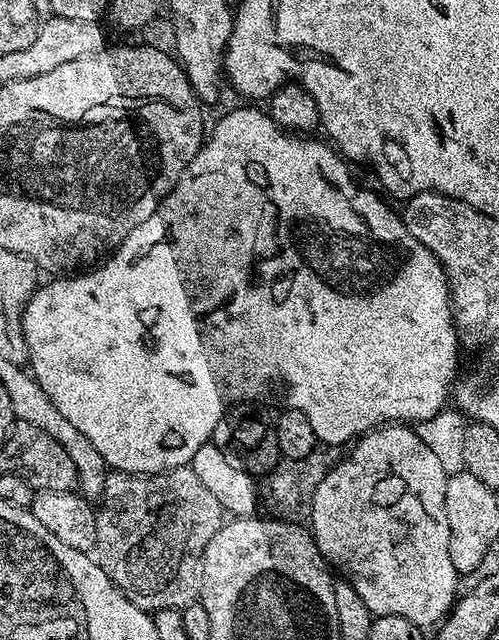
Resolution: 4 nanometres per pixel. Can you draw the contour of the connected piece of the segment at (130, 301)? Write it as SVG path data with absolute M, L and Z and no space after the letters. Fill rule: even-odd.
M237 108L234 112L227 113L214 128L212 125L201 149L195 154L192 162L186 166L185 172L179 178L177 185L162 198L161 204L158 205L155 212L149 218L144 219L143 222L139 222L139 226L135 226L135 230L131 230L131 234L127 234L127 238L123 238L123 242L108 253L103 262L98 263L96 267L84 274L69 274L64 278L50 279L53 280L50 284L42 283L37 291L25 301L25 315L21 318L21 327L31 349L32 375L47 394L47 398L51 398L51 402L55 402L55 406L59 406L59 414L63 414L63 418L67 418L67 422L71 422L71 426L75 426L75 430L79 430L79 434L83 434L83 438L87 438L87 442L91 442L91 446L95 446L95 450L99 450L99 454L104 458L110 469L139 474L140 476L153 476L156 472L169 472L172 468L192 465L195 450L199 450L199 446L212 441L213 431L219 422L219 418L223 418L226 412L236 405L233 404L236 400L278 400L278 405L303 410L303 414L307 414L307 418L311 418L311 426L315 426L315 434L322 445L345 443L348 445L354 438L360 437L378 426L385 426L390 422L426 420L446 407L451 396L451 389L459 376L459 373L457 373L457 335L459 335L459 332L455 327L453 318L448 278L441 267L440 261L437 260L431 250L421 245L408 232L408 226L397 212L393 213L375 193L360 188L353 181L353 176L349 173L350 165L345 157L333 147L332 143L326 142L324 139L321 139L322 141L300 140L297 136L300 135L290 134L288 131L282 130L269 117L268 111L262 109L260 112L257 108Z

